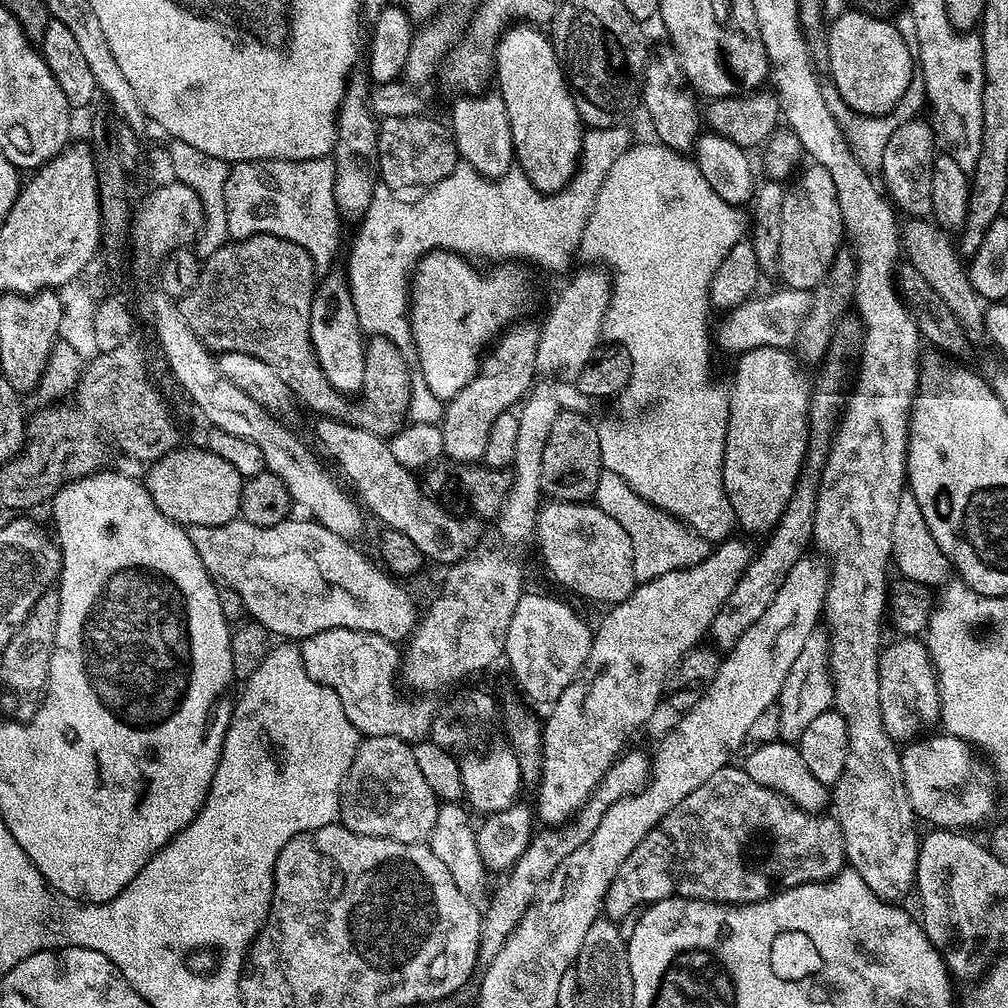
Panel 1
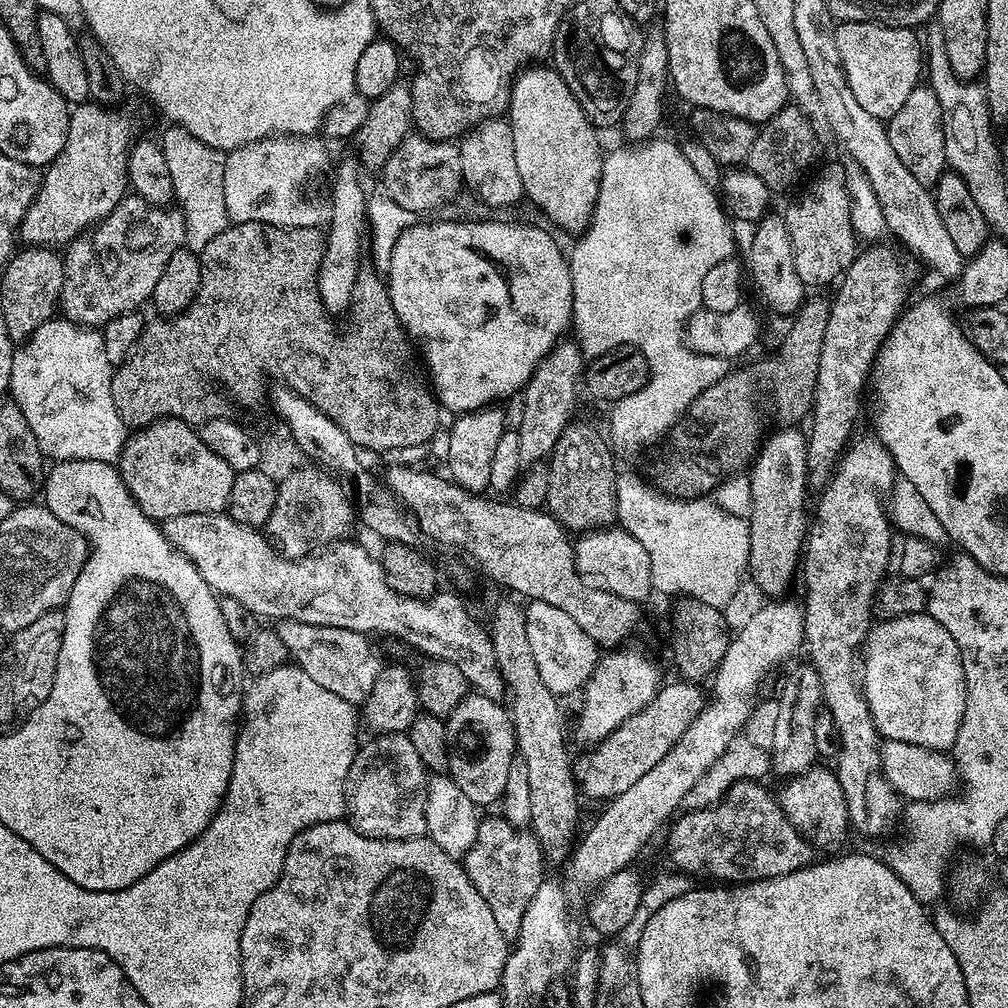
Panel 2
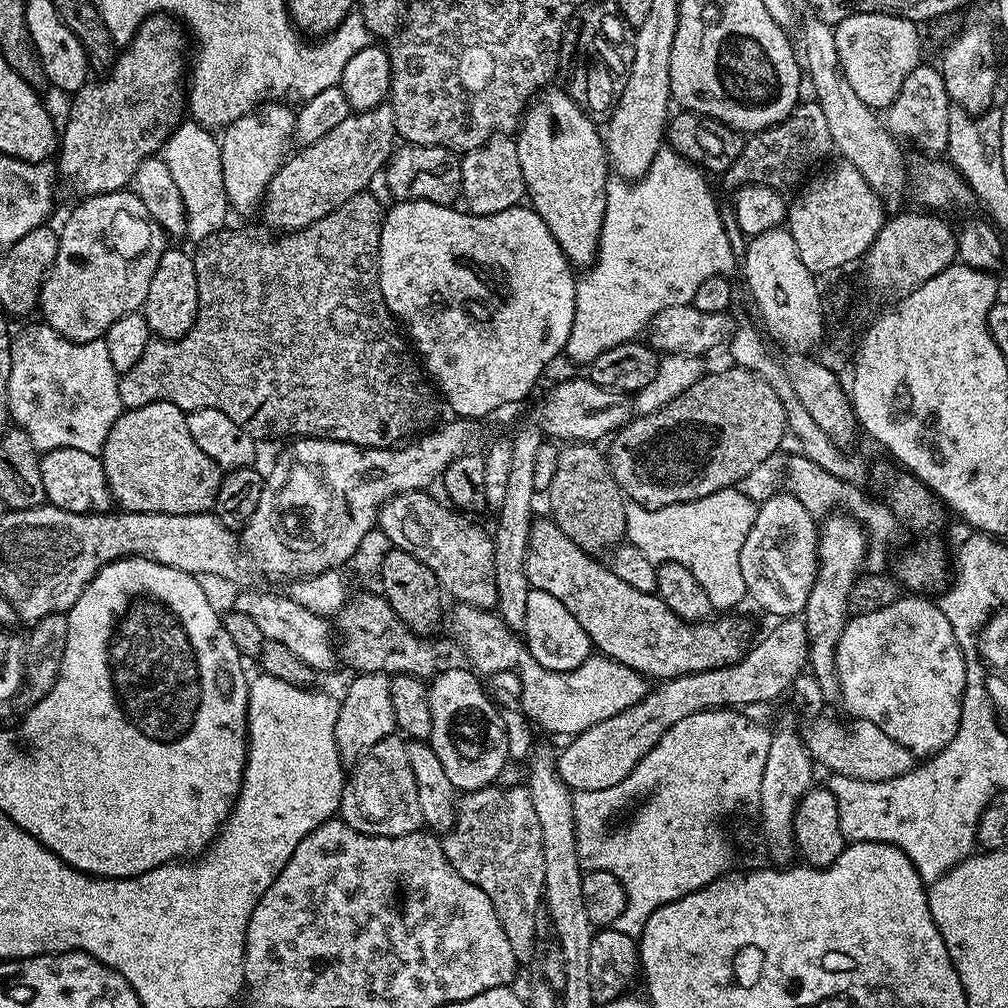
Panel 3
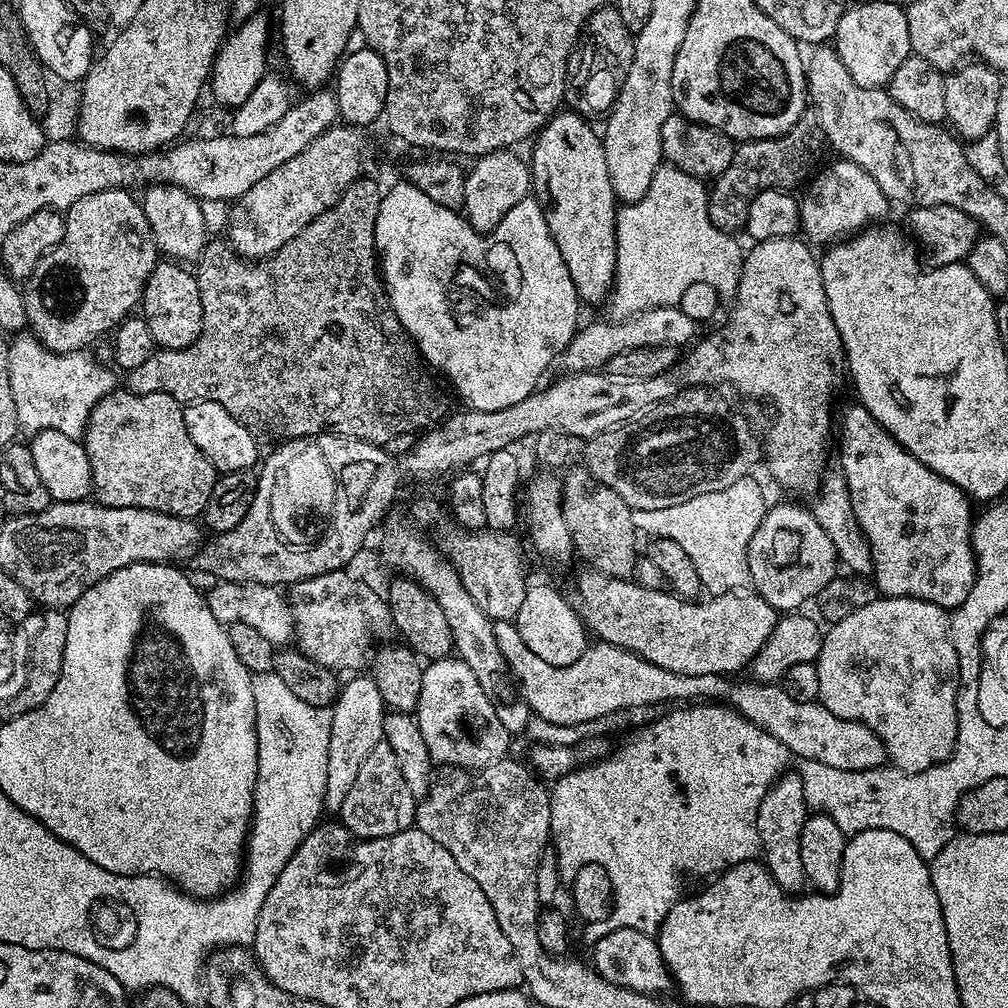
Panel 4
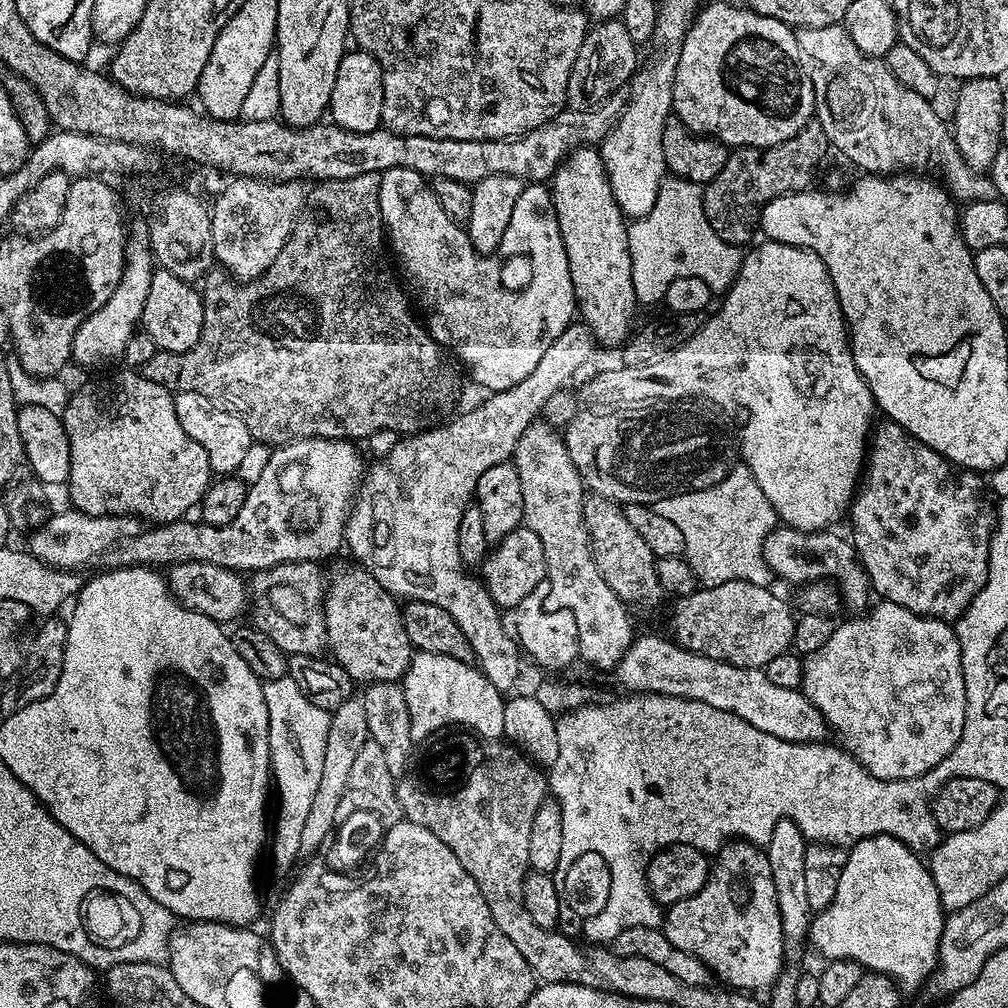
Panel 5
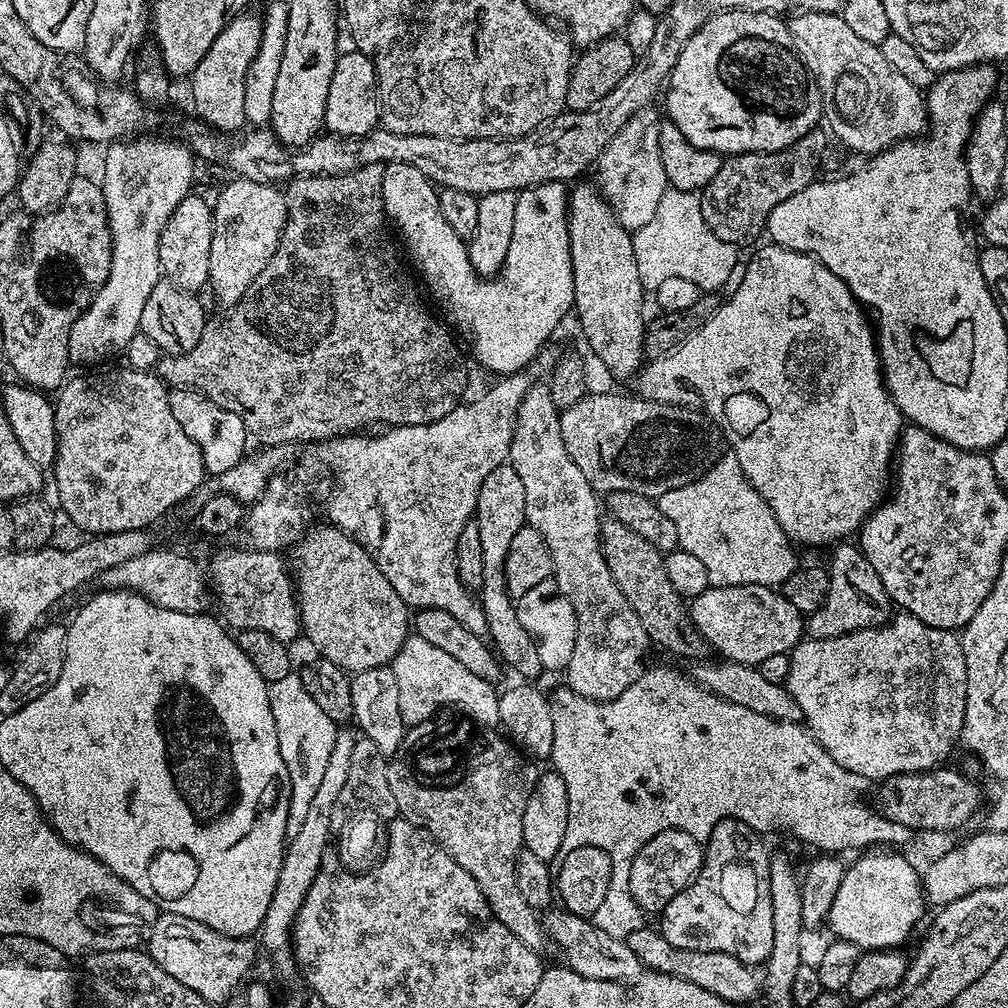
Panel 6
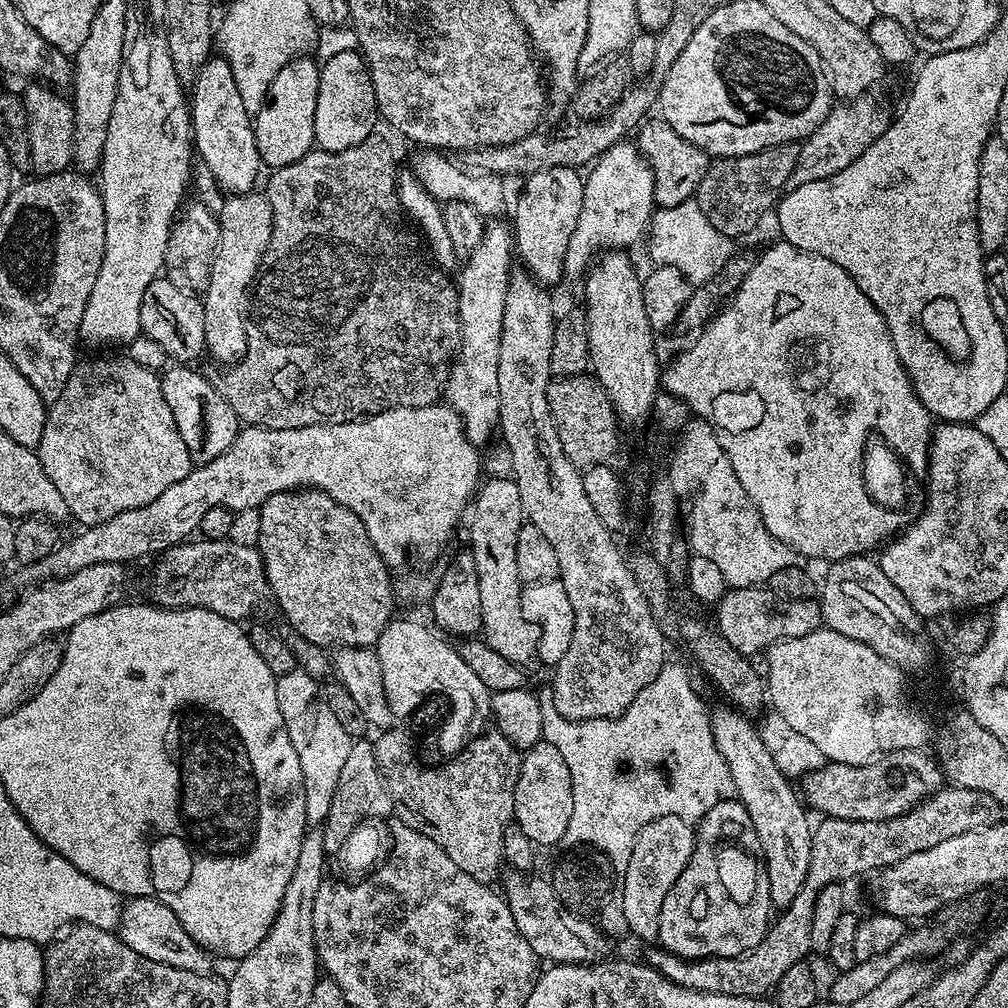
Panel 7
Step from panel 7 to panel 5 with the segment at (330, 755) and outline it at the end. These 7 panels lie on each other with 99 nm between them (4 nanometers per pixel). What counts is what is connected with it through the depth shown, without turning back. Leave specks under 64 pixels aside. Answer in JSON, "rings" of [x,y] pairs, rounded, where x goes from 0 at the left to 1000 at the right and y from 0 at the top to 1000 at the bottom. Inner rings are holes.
{"rings":[[[287,670],[261,676],[266,701],[268,752],[272,786],[278,789],[278,807],[272,810],[272,824],[268,829],[270,857],[278,865],[286,865],[294,851],[299,850],[300,818],[308,808],[315,776],[319,776],[319,756],[323,752],[323,732],[327,728],[329,707],[312,700]]]}

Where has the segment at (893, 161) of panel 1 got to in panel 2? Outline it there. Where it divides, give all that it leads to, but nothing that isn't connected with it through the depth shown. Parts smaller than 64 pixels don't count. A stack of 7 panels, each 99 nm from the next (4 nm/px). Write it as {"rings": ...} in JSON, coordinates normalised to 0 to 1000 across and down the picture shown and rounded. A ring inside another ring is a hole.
{"rings":[[[910,85],[903,89],[902,96],[884,118],[880,120],[883,145],[887,145],[887,153],[891,153],[895,165],[918,185],[927,185],[933,180],[934,171],[938,170],[938,137],[935,121],[935,105],[931,105],[929,91],[924,85]]]}

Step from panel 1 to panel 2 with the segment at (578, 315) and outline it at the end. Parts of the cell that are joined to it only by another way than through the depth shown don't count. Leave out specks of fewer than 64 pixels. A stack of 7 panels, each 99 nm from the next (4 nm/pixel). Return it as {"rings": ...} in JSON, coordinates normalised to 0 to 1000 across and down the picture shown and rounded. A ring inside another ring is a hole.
{"rings":[[[560,335],[557,336],[555,340],[553,340],[548,346],[545,347],[542,352],[536,357],[536,361],[532,364],[529,369],[527,375],[525,375],[524,380],[520,382],[518,386],[518,392],[520,392],[520,398],[516,401],[516,422],[511,426],[514,431],[514,443],[515,443],[515,451],[516,451],[516,459],[517,461],[523,462],[525,460],[529,460],[531,456],[540,456],[541,454],[547,453],[548,447],[550,446],[550,442],[554,438],[554,435],[560,430],[561,425],[563,424],[565,420],[565,414],[563,412],[567,409],[567,400],[571,397],[571,385],[573,389],[573,382],[577,377],[577,370],[581,364],[581,354],[575,350],[575,343],[571,340],[570,336],[567,335]]]}

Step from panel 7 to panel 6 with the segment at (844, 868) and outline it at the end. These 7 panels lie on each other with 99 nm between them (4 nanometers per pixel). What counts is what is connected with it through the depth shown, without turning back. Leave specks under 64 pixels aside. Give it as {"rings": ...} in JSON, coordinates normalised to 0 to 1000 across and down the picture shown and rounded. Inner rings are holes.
{"rings":[[[640,919],[629,923],[621,932],[625,942],[633,948],[636,957],[659,968],[675,970],[688,974],[702,985],[734,998],[746,993],[757,983],[757,965],[749,958],[736,955],[734,951],[715,943],[681,942],[677,939],[665,938],[660,929],[650,920]]]}

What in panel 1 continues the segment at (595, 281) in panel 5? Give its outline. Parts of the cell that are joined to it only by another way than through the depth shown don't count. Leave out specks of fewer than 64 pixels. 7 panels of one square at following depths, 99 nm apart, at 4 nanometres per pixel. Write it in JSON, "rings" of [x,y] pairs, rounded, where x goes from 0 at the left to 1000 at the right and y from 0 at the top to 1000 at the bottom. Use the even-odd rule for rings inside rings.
{"rings":[[[504,26],[501,27],[500,33],[496,36],[496,40],[492,43],[492,54],[490,57],[490,79],[493,79],[494,90],[502,101],[502,113],[506,117],[506,133],[508,134],[508,150],[510,152],[511,162],[522,173],[522,177],[526,177],[526,181],[535,188],[536,190],[550,191],[556,190],[560,188],[561,184],[567,179],[567,176],[571,174],[575,165],[575,150],[579,144],[579,133],[581,130],[580,124],[575,118],[573,109],[569,105],[569,97],[567,96],[567,90],[563,87],[563,82],[560,80],[560,70],[556,68],[556,63],[552,57],[552,51],[548,45],[547,39],[543,35],[540,36],[535,27],[532,26]]]}

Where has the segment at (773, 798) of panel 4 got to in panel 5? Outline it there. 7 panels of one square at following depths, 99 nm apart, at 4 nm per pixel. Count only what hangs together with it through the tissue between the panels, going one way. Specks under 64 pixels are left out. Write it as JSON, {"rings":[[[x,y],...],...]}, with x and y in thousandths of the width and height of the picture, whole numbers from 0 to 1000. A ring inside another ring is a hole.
{"rings":[[[774,813],[768,819],[768,827],[764,827],[764,835],[760,838],[764,863],[768,871],[768,883],[772,895],[772,907],[776,911],[776,927],[778,938],[783,953],[790,952],[794,948],[794,939],[802,929],[802,920],[808,913],[808,907],[804,903],[804,895],[800,888],[800,843],[802,837],[799,834],[796,823],[788,814]]]}

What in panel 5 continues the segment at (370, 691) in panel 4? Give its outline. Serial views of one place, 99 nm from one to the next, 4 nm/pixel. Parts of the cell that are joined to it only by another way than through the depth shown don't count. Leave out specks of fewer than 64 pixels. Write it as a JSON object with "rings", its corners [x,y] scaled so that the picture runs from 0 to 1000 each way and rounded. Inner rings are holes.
{"rings":[[[348,692],[343,694],[329,706],[327,728],[323,732],[323,752],[319,756],[319,776],[315,776],[315,784],[312,788],[312,797],[308,799],[308,808],[304,812],[304,816],[300,818],[299,846],[316,846],[322,840],[326,830],[330,828],[335,817],[335,796],[339,796],[343,776],[347,776],[347,763],[351,760],[351,752],[354,751],[355,744],[359,744],[359,740],[365,733],[367,731],[363,718],[363,700],[360,693]]]}

